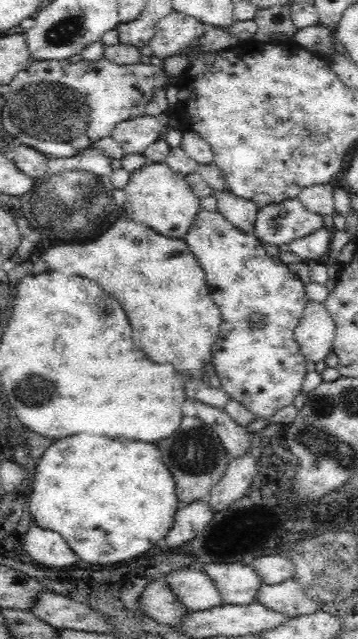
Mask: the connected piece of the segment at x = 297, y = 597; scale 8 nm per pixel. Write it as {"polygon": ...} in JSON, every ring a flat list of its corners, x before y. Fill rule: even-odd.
{"polygon":[[291,579,273,586,261,584,257,590,256,602,289,618,313,614,318,610,313,600,305,597,305,589]]}

